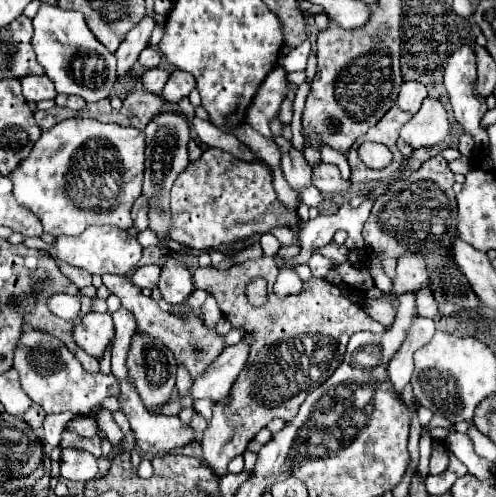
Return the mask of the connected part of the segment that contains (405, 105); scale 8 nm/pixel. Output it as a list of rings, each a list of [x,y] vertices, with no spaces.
[[[404,82],[402,88],[400,88],[400,94],[398,94],[398,108],[402,108],[404,112],[410,112],[410,114],[416,114],[416,110],[420,108],[422,100],[428,96],[426,88],[418,82]]]

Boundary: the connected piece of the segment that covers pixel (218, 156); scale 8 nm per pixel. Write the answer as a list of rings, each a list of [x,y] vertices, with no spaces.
[[[208,148],[200,160],[188,164],[176,178],[170,194],[170,210],[172,210],[172,238],[188,248],[204,250],[204,248],[218,248],[220,244],[230,244],[240,238],[250,238],[254,234],[270,232],[274,226],[292,226],[296,222],[294,214],[288,214],[284,206],[278,202],[272,176],[268,174],[264,164],[250,164],[242,162],[228,152],[218,148]]]

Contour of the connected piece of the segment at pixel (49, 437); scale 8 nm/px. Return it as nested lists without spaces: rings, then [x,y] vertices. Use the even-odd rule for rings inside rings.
[[[70,412],[46,416],[46,420],[44,420],[44,440],[46,440],[46,448],[48,448],[48,450],[52,450],[54,446],[58,446],[62,428],[64,428],[72,418],[74,418],[74,414],[70,414]]]

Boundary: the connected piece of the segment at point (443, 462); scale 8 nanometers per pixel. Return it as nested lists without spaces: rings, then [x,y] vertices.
[[[448,448],[442,450],[432,450],[432,458],[430,458],[430,474],[440,474],[444,472],[448,466]]]

